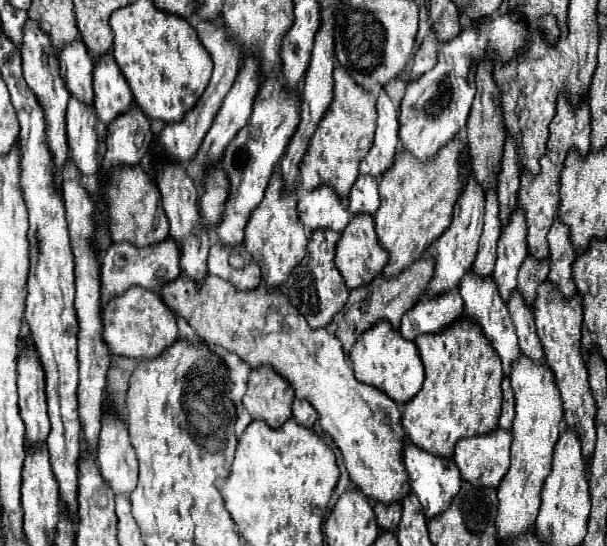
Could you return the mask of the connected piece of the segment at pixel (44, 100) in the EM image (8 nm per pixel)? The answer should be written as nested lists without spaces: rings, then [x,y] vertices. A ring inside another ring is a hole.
[[[27,19],[23,25],[23,43],[21,43],[21,59],[23,59],[23,77],[29,85],[29,89],[35,93],[37,101],[41,103],[45,111],[45,125],[47,125],[47,143],[53,153],[53,161],[57,167],[57,173],[61,173],[69,149],[67,149],[67,139],[65,139],[65,111],[67,111],[67,101],[69,101],[69,91],[65,87],[65,81],[61,79],[59,73],[59,61],[57,61],[57,49],[51,45],[51,39],[45,31],[39,29],[39,25],[33,19]]]

